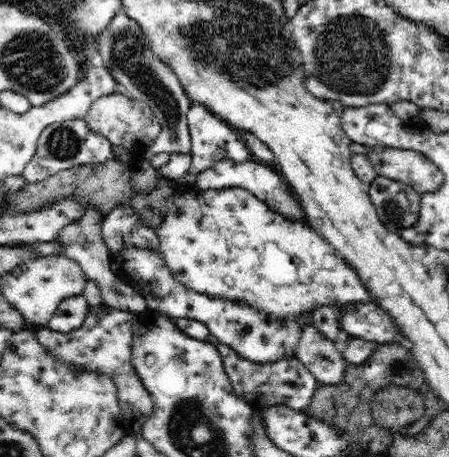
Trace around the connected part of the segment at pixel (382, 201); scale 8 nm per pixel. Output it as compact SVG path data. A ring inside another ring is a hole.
M377 175L367 193L379 219L390 230L411 228L418 221L422 198L412 186Z

